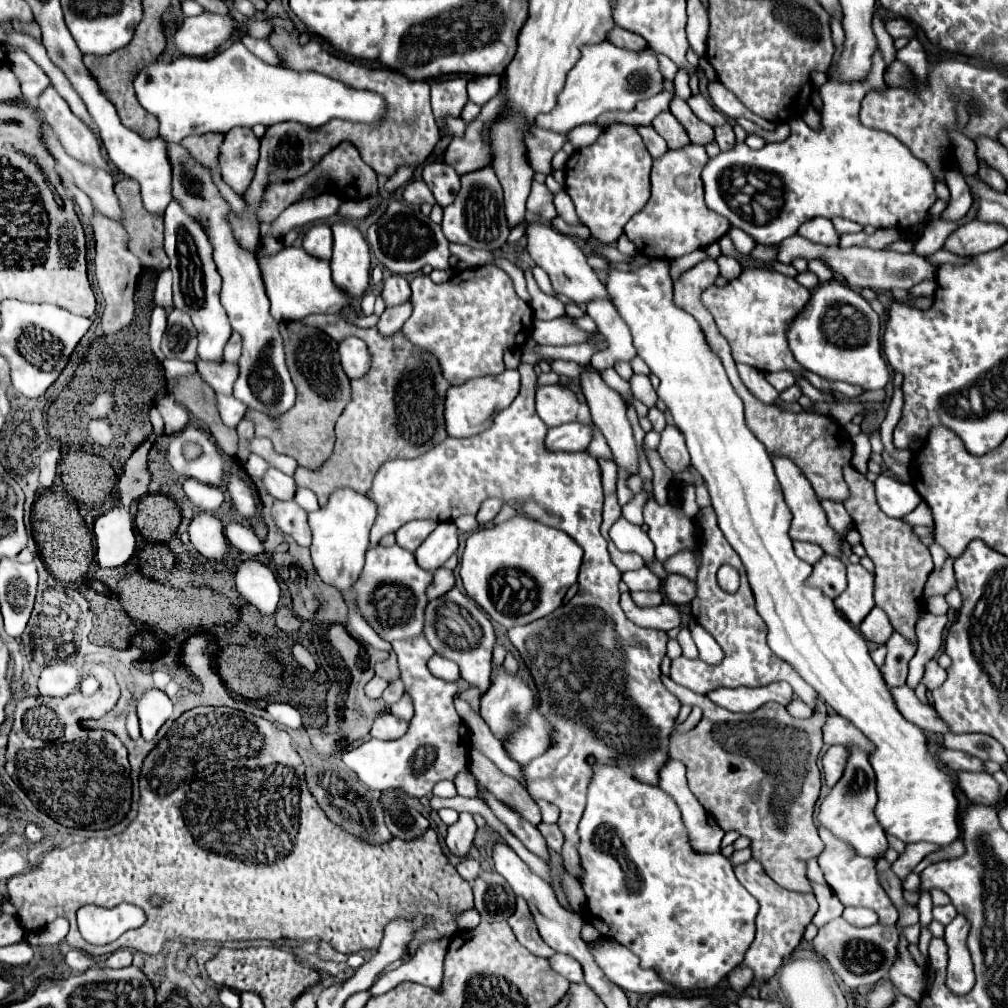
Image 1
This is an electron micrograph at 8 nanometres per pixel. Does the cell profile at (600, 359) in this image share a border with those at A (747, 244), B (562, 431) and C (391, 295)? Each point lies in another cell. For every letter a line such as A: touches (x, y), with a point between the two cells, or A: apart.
A: apart
B: apart
C: apart

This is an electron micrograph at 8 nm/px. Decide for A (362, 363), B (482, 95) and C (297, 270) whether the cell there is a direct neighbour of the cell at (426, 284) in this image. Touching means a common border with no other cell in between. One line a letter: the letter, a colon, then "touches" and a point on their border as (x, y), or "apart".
A: apart
B: apart
C: apart

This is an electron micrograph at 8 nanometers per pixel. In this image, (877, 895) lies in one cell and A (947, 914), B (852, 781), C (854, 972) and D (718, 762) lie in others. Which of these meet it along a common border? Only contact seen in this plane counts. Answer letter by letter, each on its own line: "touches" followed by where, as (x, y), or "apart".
A: apart
B: touches (846, 843)
C: touches (887, 924)
D: touches (822, 841)

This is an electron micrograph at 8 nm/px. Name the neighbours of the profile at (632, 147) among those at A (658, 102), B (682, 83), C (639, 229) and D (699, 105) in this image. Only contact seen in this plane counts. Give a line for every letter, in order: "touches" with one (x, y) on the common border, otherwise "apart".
A: touches (623, 123)
B: apart
C: touches (646, 201)
D: apart

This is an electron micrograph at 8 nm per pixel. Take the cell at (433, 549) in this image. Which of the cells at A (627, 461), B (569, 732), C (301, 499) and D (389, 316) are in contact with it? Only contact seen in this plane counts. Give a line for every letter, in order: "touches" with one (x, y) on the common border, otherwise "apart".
A: apart
B: touches (445, 521)
C: apart
D: apart

